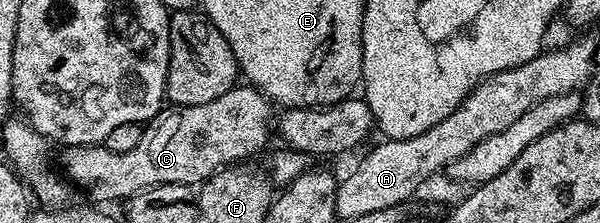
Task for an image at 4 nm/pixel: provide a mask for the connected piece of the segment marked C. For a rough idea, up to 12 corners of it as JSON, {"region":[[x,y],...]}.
{"region":[[235,84],[167,109],[140,144],[65,147],[102,202],[194,188],[272,138],[270,99]]}

